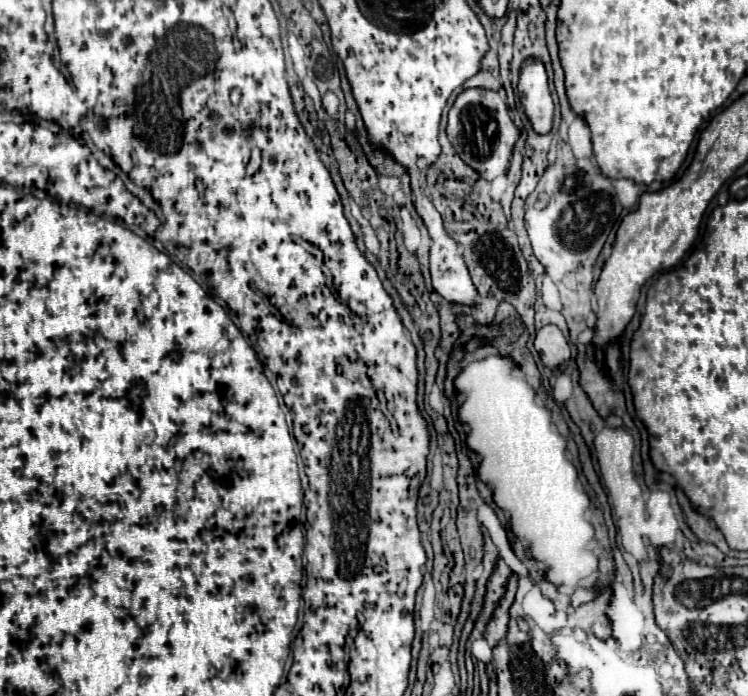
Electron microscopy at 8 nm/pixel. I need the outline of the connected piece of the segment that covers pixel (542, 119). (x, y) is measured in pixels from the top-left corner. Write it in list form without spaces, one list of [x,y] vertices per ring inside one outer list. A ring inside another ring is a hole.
[[[530,59],[530,63],[522,69],[518,81],[518,95],[534,131],[540,135],[550,133],[554,103],[548,91],[546,69],[536,59]]]

